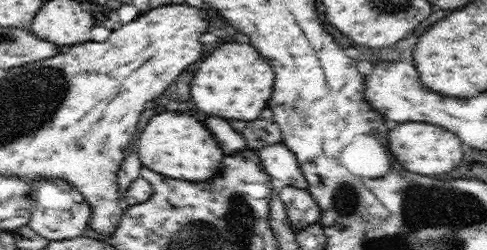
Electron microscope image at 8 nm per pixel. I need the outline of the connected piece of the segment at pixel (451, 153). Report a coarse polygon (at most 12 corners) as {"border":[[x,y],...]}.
{"border":[[418,121],[390,131],[390,151],[420,175],[462,161],[454,133]]}

